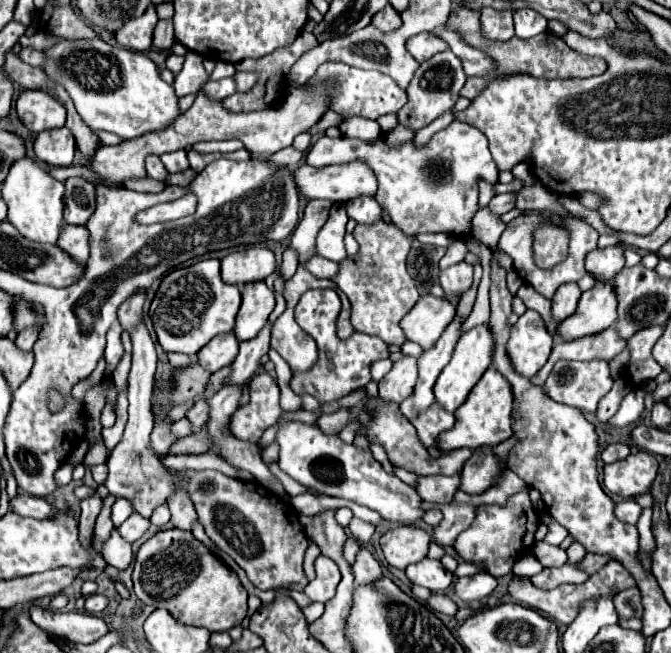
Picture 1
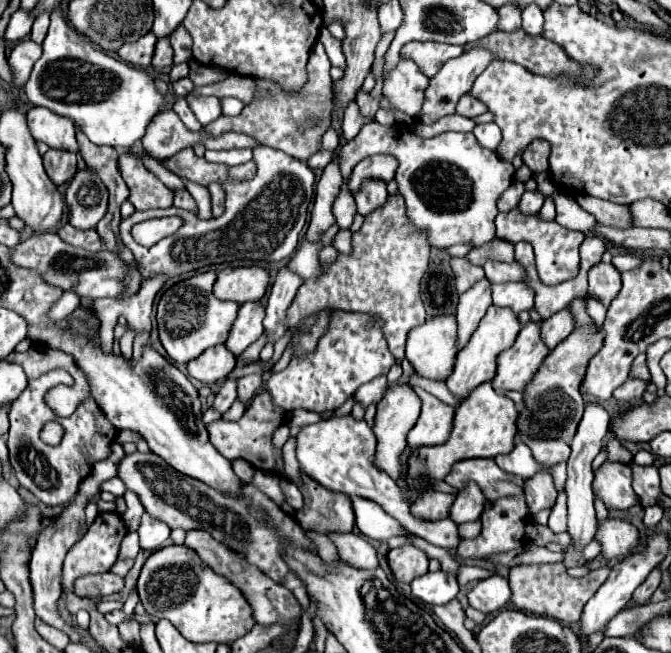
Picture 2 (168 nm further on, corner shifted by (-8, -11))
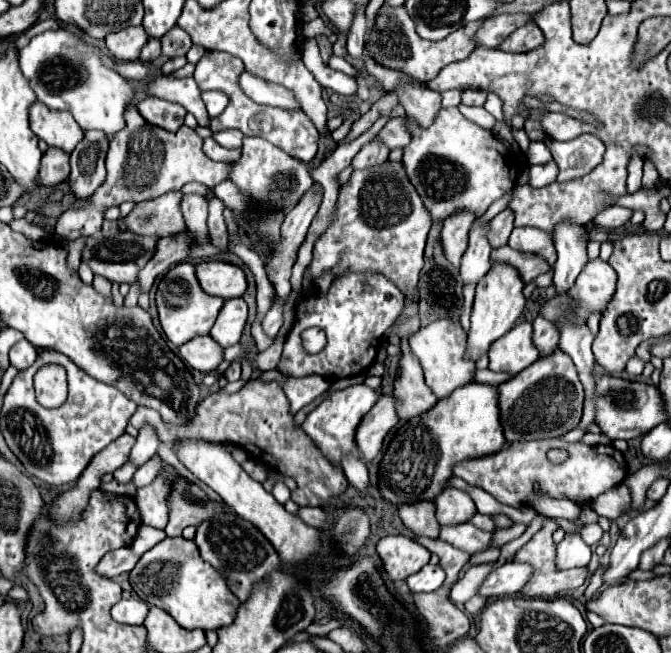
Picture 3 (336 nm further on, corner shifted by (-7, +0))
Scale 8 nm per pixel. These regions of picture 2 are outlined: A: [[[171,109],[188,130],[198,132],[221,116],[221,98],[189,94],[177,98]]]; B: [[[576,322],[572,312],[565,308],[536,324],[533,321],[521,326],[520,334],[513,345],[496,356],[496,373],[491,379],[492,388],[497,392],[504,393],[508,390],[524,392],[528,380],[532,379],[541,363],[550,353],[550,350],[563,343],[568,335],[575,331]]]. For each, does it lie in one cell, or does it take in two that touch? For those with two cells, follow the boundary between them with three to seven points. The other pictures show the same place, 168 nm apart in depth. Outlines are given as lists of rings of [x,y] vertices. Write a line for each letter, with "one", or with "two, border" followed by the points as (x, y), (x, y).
A: two, border (185, 97), (191, 112), (203, 125)
B: two, border (539, 324), (539, 337), (549, 350)

